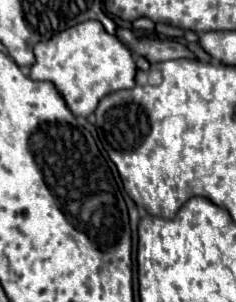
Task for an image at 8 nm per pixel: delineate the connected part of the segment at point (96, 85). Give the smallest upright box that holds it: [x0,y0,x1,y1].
[29,20,137,118]

